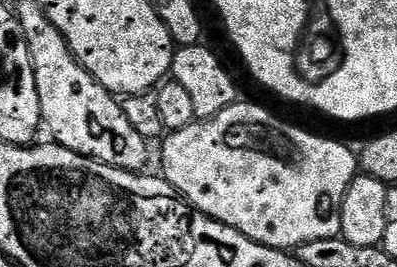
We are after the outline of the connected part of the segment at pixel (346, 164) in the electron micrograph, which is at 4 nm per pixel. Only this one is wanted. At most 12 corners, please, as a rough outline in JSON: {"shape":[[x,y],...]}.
{"shape":[[255,103],[170,132],[162,178],[266,247],[336,238],[361,167]]}

